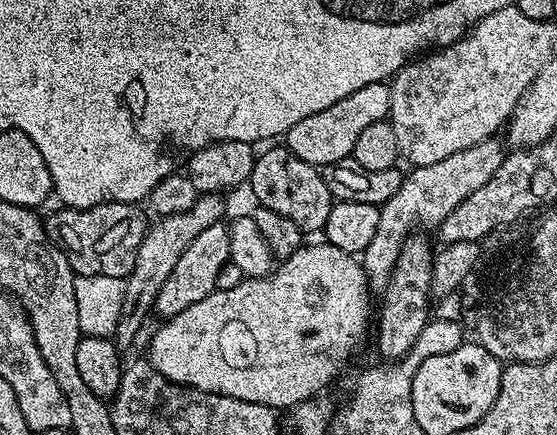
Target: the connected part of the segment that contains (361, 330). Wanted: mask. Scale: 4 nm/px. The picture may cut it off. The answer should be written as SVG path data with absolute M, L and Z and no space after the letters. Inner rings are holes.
M305 243L298 251L294 251L294 255L283 258L268 276L245 277L242 283L238 283L238 287L216 288L210 295L206 295L206 299L194 303L194 307L186 307L186 311L178 311L178 315L167 318L163 322L164 326L153 335L152 342L148 345L147 360L151 361L154 368L162 375L166 375L166 379L179 385L190 385L207 393L221 393L250 403L262 403L277 411L283 409L288 411L304 401L313 400L320 395L316 393L322 392L343 371L344 364L352 357L352 352L363 343L364 336L368 333L368 297L370 298L367 277L361 262L353 254L342 251L338 247L327 243L319 244Z

